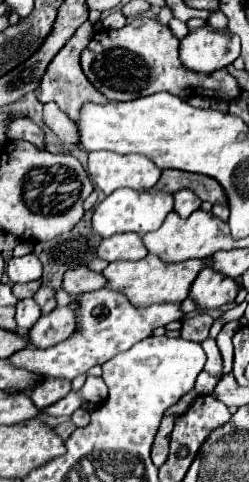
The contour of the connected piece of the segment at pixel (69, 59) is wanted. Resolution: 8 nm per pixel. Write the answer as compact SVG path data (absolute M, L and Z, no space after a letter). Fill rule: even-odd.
M82 24L76 34L66 42L66 46L54 56L54 60L50 62L44 78L42 78L42 84L40 84L40 90L38 90L38 100L40 102L56 102L60 106L60 110L64 110L72 120L78 118L78 110L84 102L108 102L90 82L88 78L84 76L82 72L82 66L80 66L80 54L82 50L90 44L92 40L92 24Z

